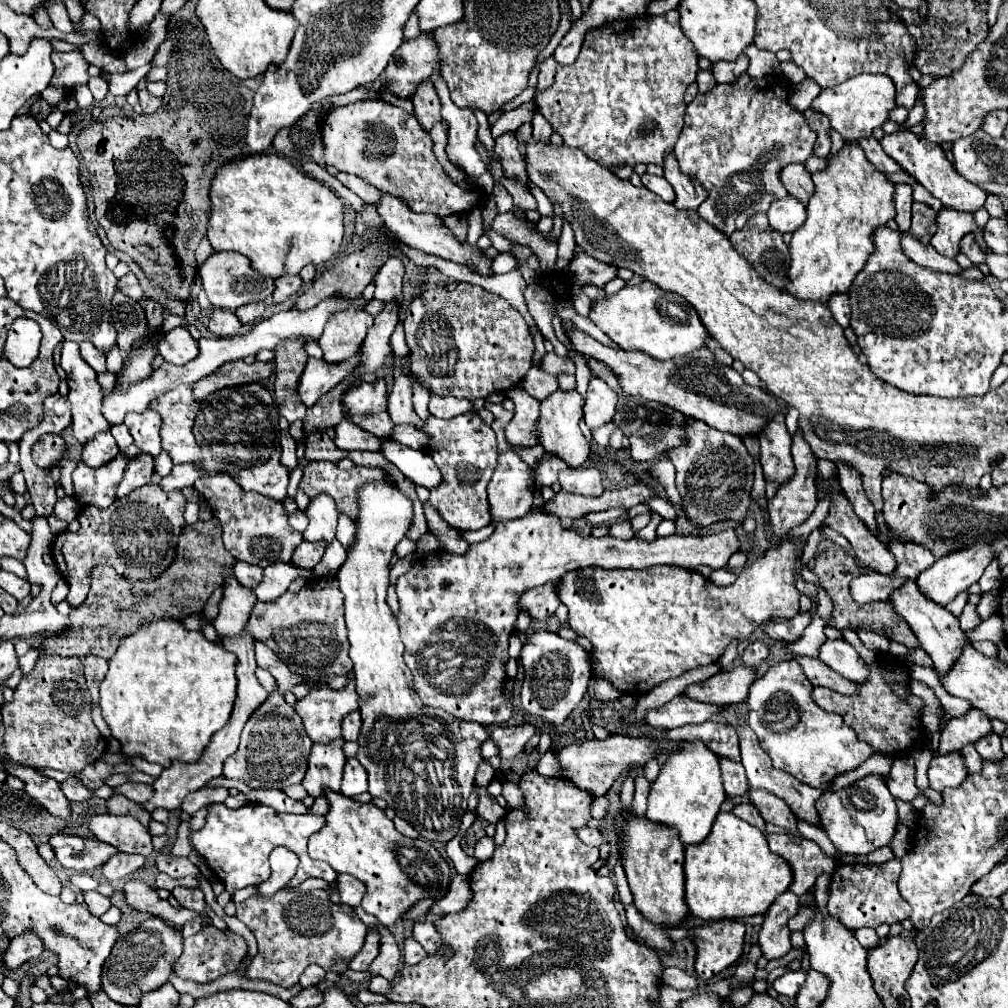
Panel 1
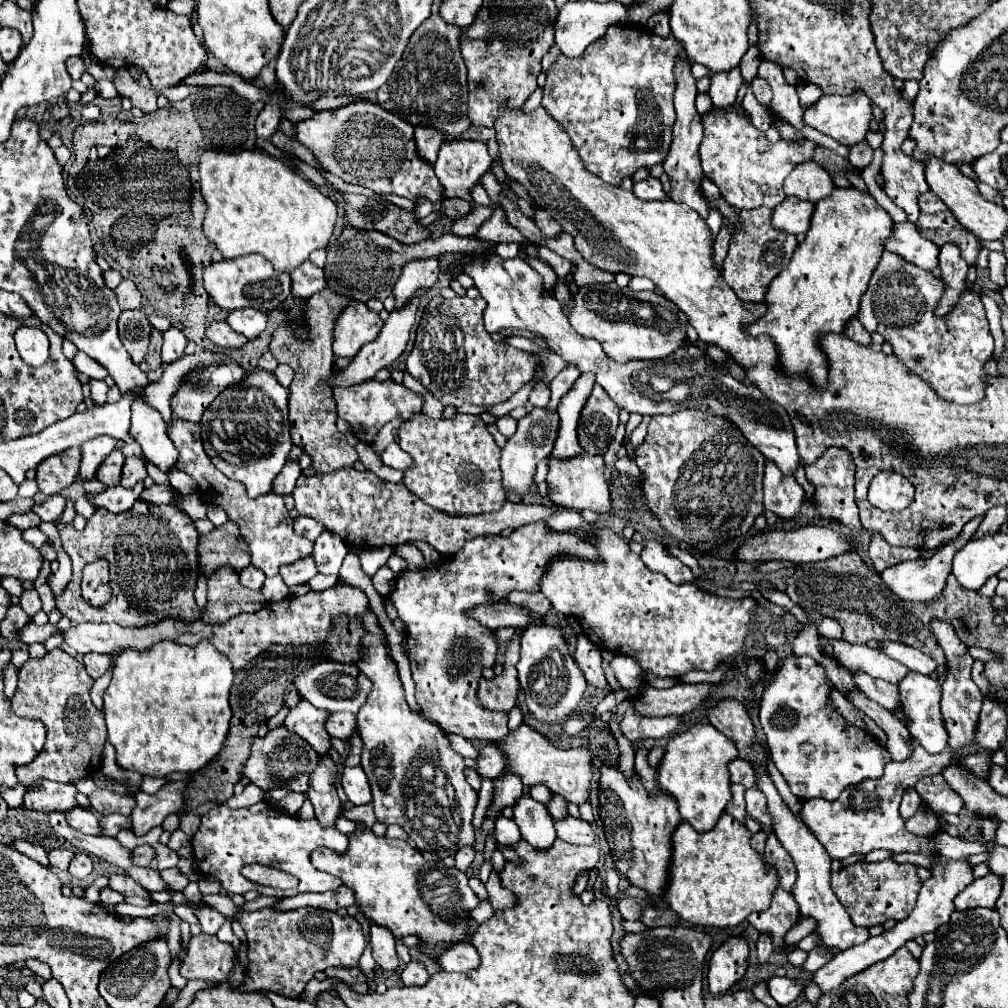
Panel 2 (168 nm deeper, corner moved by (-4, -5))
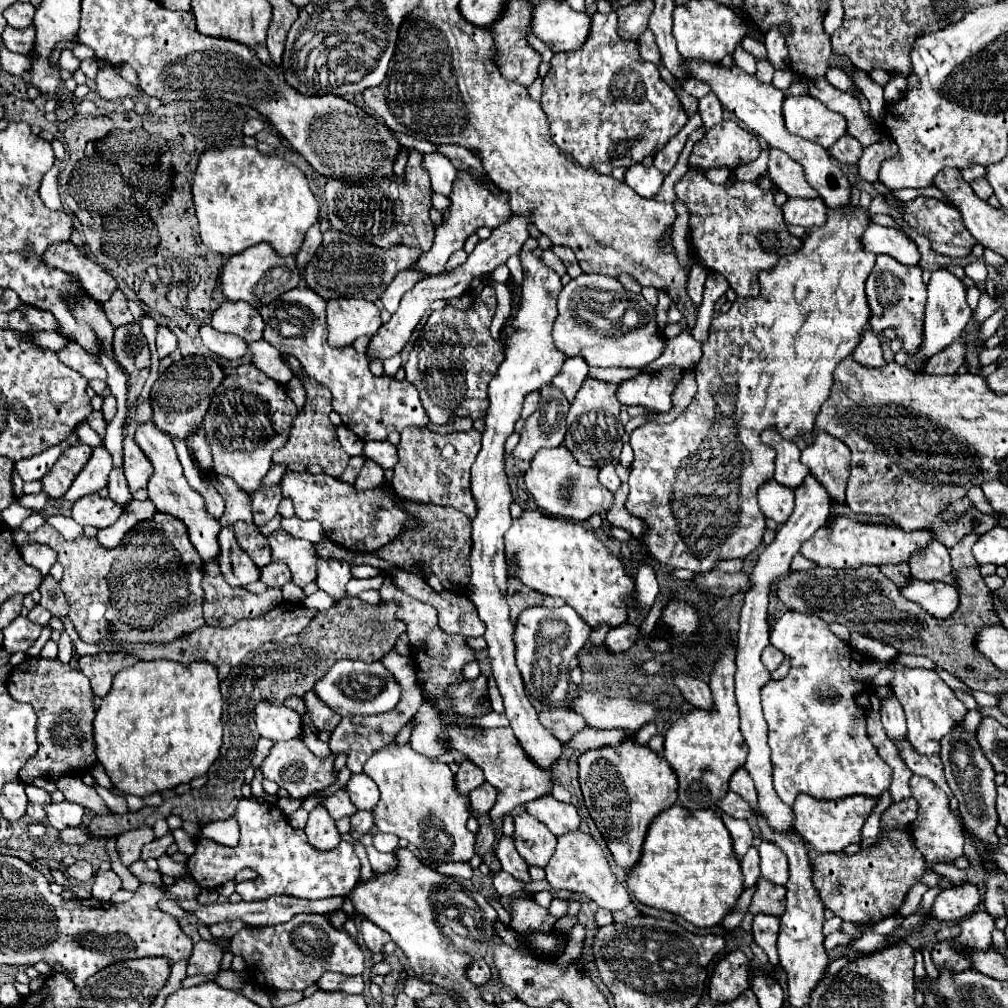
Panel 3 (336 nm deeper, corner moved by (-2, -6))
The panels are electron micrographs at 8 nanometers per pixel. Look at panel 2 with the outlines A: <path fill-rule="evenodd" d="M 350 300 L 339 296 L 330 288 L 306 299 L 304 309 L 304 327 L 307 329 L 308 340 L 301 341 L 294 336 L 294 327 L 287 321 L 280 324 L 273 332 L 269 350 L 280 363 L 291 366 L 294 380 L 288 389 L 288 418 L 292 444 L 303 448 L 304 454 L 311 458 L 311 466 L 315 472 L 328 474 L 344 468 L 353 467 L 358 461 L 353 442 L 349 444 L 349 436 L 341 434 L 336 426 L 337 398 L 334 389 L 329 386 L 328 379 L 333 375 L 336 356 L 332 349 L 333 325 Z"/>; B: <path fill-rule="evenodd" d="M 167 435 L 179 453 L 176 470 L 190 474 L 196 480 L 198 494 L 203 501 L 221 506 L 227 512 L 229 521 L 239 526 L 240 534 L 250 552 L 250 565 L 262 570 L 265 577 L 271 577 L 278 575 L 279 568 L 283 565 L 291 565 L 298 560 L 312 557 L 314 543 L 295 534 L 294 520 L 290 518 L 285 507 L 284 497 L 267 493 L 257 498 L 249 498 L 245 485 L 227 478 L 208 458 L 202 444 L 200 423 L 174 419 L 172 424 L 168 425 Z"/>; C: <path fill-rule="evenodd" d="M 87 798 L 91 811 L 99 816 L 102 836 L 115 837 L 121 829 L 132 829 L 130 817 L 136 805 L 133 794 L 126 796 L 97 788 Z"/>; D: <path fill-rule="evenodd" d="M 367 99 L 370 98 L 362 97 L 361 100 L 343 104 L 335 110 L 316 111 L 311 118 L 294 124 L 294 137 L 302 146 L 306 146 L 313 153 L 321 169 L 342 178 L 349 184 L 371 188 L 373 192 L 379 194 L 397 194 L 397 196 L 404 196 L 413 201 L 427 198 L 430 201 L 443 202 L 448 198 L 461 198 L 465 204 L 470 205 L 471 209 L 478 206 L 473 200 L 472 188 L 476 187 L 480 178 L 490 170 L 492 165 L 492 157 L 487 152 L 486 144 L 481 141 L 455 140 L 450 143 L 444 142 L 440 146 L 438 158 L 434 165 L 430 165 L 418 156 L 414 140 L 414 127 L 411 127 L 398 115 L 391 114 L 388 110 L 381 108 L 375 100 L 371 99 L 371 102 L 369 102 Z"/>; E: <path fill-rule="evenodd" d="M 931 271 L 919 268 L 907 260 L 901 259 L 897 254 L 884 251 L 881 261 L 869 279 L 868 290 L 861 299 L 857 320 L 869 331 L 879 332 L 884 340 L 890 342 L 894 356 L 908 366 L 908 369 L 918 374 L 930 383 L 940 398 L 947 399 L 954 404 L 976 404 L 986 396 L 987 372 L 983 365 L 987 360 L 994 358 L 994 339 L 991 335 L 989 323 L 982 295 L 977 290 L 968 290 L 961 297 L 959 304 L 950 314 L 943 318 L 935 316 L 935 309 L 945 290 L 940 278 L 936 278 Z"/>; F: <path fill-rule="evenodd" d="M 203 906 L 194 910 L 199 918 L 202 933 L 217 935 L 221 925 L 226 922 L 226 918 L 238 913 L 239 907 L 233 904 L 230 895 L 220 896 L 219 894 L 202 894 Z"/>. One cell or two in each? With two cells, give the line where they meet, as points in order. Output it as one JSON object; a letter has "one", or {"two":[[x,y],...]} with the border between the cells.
{"A":"one","B":"one","C":{"two":[[99,816],[116,812],[129,817]]},"D":{"two":[[433,165],[434,174],[442,188],[440,200]]},"E":"one","F":{"two":[[203,905],[209,904],[226,917]]}}

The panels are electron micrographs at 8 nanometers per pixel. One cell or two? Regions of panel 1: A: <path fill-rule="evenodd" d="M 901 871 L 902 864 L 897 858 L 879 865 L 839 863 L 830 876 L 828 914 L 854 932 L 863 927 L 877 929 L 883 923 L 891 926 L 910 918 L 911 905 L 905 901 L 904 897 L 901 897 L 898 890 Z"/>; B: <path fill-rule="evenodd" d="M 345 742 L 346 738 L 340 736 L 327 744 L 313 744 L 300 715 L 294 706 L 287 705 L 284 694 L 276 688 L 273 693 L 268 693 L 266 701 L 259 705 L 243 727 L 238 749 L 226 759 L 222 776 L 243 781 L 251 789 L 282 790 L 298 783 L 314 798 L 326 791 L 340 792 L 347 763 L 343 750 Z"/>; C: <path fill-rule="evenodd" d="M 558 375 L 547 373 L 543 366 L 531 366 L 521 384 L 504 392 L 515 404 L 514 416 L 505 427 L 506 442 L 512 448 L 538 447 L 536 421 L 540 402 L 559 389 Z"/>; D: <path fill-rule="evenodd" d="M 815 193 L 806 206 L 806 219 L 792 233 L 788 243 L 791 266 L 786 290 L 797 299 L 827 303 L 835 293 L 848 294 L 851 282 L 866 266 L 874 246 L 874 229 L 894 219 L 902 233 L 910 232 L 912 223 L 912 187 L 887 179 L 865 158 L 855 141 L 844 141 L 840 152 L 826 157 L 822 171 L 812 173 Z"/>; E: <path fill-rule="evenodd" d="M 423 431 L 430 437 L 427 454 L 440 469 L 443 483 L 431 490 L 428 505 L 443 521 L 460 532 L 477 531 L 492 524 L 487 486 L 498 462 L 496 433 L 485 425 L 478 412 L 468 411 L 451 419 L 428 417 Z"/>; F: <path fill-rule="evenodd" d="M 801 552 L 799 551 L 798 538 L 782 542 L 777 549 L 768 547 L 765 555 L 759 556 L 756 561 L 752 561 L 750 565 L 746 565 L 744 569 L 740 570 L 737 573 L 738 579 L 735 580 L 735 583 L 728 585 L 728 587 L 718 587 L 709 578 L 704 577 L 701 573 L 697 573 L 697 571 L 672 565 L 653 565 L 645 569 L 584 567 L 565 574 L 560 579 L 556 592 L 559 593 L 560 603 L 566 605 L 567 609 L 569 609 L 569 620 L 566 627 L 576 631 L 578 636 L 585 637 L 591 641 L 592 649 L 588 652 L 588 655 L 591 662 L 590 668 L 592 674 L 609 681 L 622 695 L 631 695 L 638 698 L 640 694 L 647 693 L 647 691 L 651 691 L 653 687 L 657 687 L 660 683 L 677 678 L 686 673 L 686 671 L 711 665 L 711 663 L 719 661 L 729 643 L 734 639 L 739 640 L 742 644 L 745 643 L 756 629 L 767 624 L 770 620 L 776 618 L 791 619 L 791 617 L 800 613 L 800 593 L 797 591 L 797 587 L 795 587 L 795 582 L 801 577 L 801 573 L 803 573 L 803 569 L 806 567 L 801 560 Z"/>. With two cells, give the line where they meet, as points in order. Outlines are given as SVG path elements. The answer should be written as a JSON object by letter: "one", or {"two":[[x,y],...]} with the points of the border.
{"A":"one","B":{"two":[[314,744],[310,748],[307,766],[301,783]]},"C":{"two":[[521,384],[530,394],[539,402]]},"D":{"two":[[896,184],[893,194],[894,218]]},"E":"one","F":"one"}

